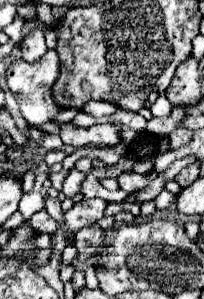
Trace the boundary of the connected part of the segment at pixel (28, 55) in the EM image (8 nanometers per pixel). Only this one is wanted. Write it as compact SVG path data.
M35 28L31 30L23 42L21 42L21 52L23 52L23 60L25 62L37 62L45 52L47 52L47 46L45 46L45 38L43 38L43 30Z

